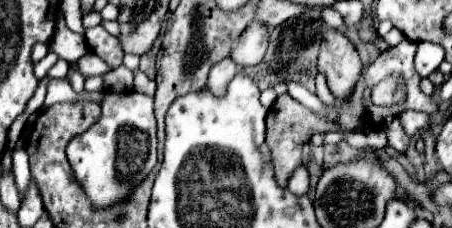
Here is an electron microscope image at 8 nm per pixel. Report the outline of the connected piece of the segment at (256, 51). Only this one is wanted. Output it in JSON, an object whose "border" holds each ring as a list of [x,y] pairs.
{"border":[[[254,20],[238,38],[238,44],[234,44],[230,58],[240,66],[256,66],[262,62],[264,52],[268,48],[268,26]]]}

